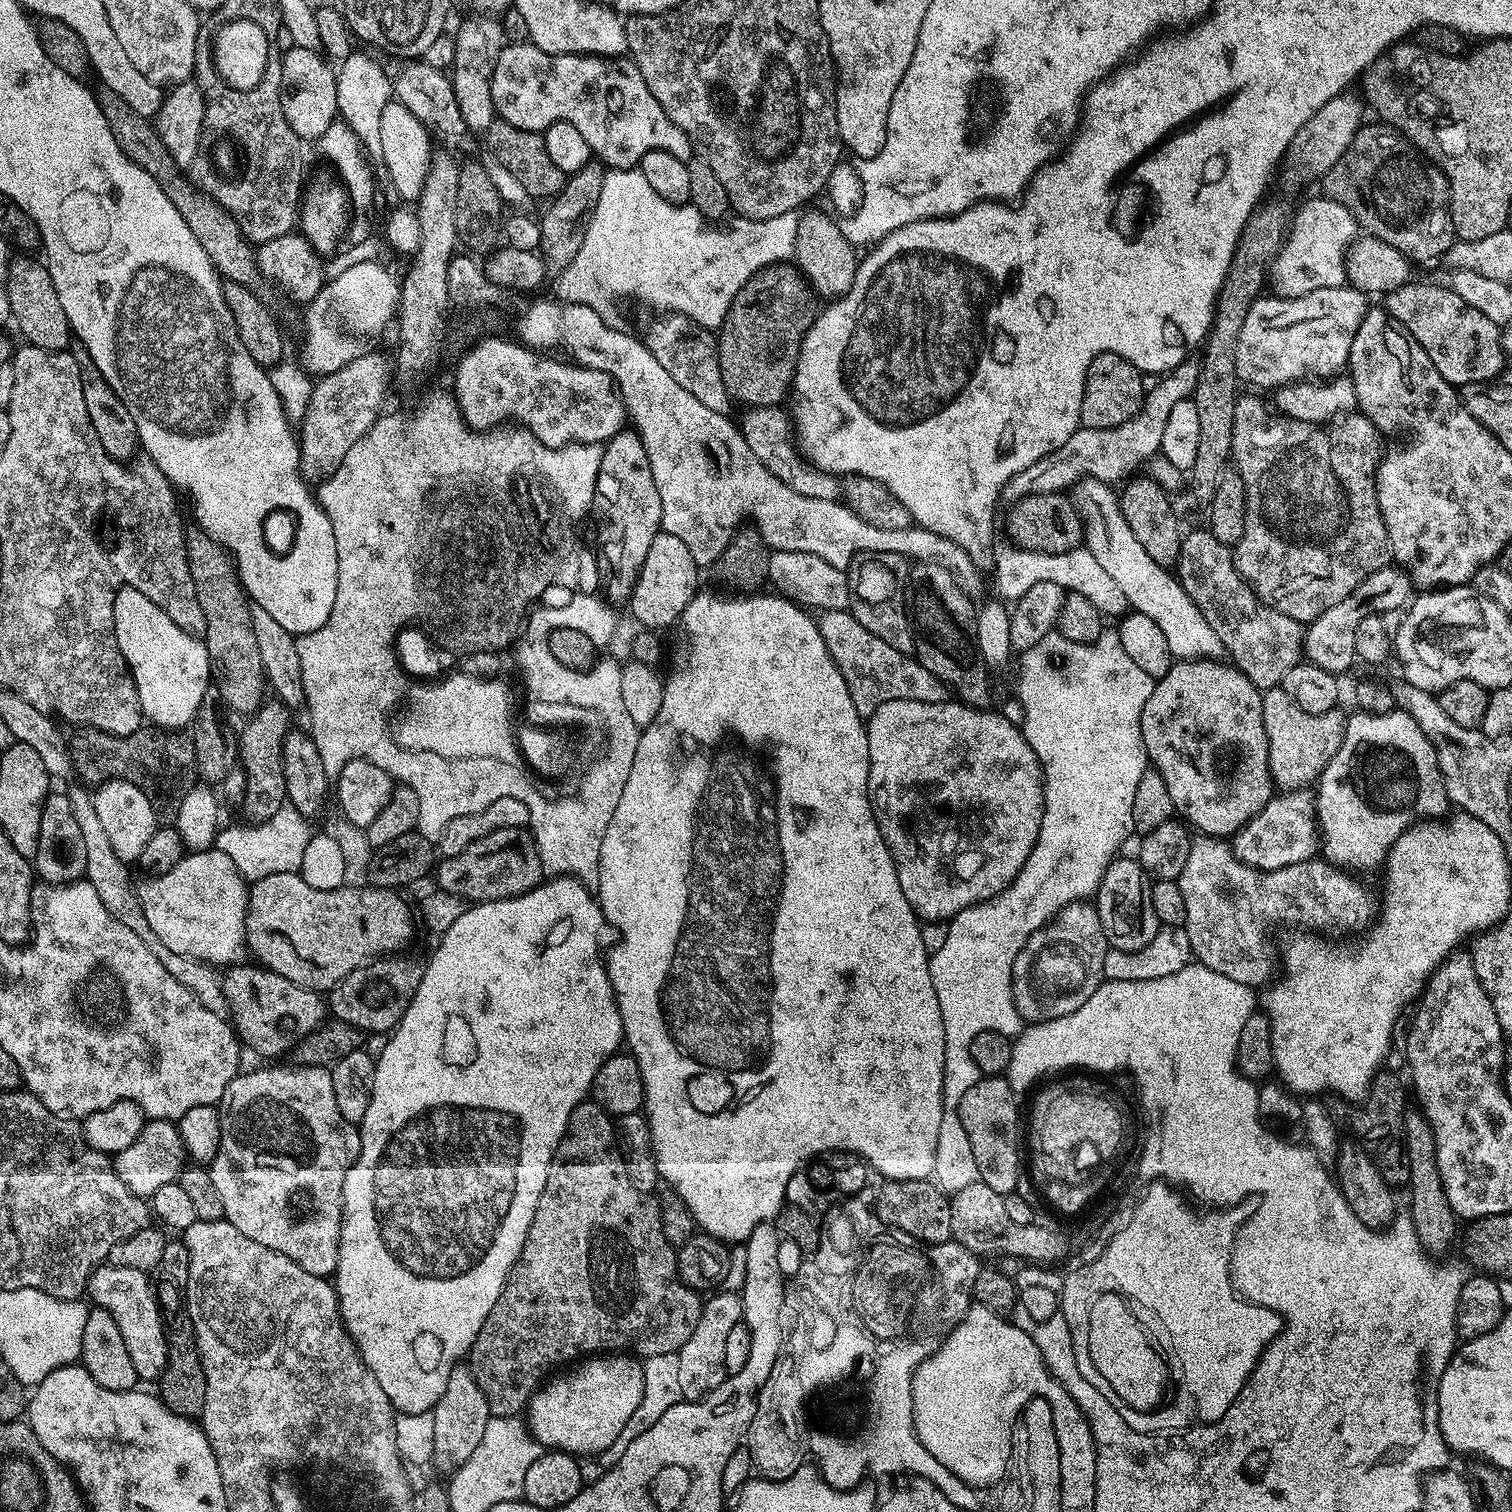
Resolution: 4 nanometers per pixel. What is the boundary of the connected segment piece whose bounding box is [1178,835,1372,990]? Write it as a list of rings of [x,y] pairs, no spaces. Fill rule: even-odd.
[[[1201,835],[1193,839],[1186,870],[1182,870],[1178,881],[1186,898],[1186,922],[1183,928],[1188,932],[1192,955],[1199,963],[1214,970],[1214,974],[1242,982],[1253,990],[1259,989],[1259,984],[1267,985],[1267,980],[1276,972],[1276,956],[1268,941],[1268,928],[1275,924],[1301,924],[1304,928],[1317,928],[1320,932],[1328,932],[1331,928],[1352,932],[1371,922],[1372,900],[1367,890],[1355,884],[1351,878],[1351,875],[1322,858],[1298,862],[1273,872],[1259,872],[1257,868],[1250,868],[1237,860],[1223,839]]]

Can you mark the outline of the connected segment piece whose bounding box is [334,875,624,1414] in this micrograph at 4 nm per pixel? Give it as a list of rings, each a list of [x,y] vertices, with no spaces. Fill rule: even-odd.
[[[568,875],[545,879],[537,884],[535,888],[523,892],[521,896],[506,898],[505,900],[491,900],[485,904],[473,903],[471,906],[465,907],[461,917],[439,937],[440,945],[433,950],[432,957],[427,957],[422,982],[418,982],[418,990],[410,1002],[410,1006],[402,1014],[399,1024],[392,1029],[390,1035],[385,1039],[389,1040],[385,1042],[380,1056],[378,1052],[375,1057],[376,1069],[374,1070],[374,1086],[370,1094],[370,1106],[366,1106],[366,1118],[358,1126],[360,1130],[360,1152],[356,1155],[356,1161],[349,1166],[345,1178],[344,1219],[341,1222],[340,1254],[334,1273],[334,1287],[336,1296],[340,1299],[340,1313],[344,1318],[344,1325],[352,1336],[352,1341],[356,1343],[356,1349],[360,1352],[360,1357],[366,1362],[370,1374],[374,1374],[374,1378],[378,1378],[378,1386],[382,1386],[382,1391],[386,1394],[386,1398],[390,1398],[393,1409],[397,1413],[422,1414],[423,1412],[431,1412],[436,1407],[438,1398],[442,1398],[442,1394],[446,1391],[446,1382],[450,1382],[450,1370],[454,1370],[458,1361],[471,1353],[472,1343],[478,1338],[478,1330],[482,1330],[482,1322],[486,1322],[486,1314],[490,1314],[490,1310],[494,1310],[494,1302],[498,1302],[498,1294],[502,1294],[506,1278],[526,1242],[526,1234],[530,1230],[530,1222],[534,1218],[534,1210],[538,1206],[542,1186],[546,1186],[546,1174],[550,1170],[552,1156],[555,1154],[561,1138],[564,1137],[564,1131],[568,1129],[570,1114],[591,1093],[592,1083],[598,1074],[598,1070],[612,1056],[617,1055],[619,1048],[616,1047],[621,1047],[624,1039],[624,1027],[622,1026],[616,995],[608,977],[608,970],[605,961],[602,959],[602,948],[600,952],[600,927],[605,927],[605,924],[604,913],[600,911],[597,897],[586,885]]]

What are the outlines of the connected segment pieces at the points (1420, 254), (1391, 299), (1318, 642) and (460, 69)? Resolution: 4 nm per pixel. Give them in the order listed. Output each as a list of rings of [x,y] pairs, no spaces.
[[[1383,122],[1375,123],[1365,123],[1358,130],[1354,142],[1350,142],[1346,154],[1342,154],[1342,158],[1338,158],[1338,162],[1334,162],[1334,166],[1330,166],[1330,170],[1323,173],[1323,195],[1346,206],[1346,210],[1350,210],[1357,225],[1367,235],[1382,238],[1382,242],[1390,242],[1394,250],[1398,250],[1409,260],[1436,260],[1439,256],[1441,259],[1454,243],[1448,180],[1427,156],[1420,155],[1420,151],[1401,132]]]
[[[1409,282],[1383,297],[1383,307],[1430,354],[1434,370],[1454,386],[1486,384],[1505,371],[1504,337],[1501,325],[1490,322],[1486,314],[1474,310],[1474,306],[1462,302],[1451,287],[1440,284],[1416,284]]]
[[[1389,566],[1370,574],[1370,578],[1363,580],[1349,596],[1342,598],[1338,606],[1330,606],[1330,610],[1323,612],[1303,629],[1303,659],[1327,672],[1341,674],[1356,660],[1354,630],[1358,627],[1358,622],[1367,616],[1407,609],[1413,599],[1412,577],[1403,567]]]
[[[468,18],[468,21],[454,32],[454,39],[456,50],[450,69],[450,79],[458,109],[461,110],[469,133],[484,134],[496,116],[496,107],[490,98],[490,78],[494,74],[494,62],[498,62],[498,54],[504,49],[506,37],[495,21],[488,18]]]

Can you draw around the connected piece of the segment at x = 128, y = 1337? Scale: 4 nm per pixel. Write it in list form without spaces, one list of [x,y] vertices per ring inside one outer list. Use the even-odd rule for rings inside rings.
[[[105,1262],[92,1271],[92,1277],[88,1279],[87,1295],[92,1296],[91,1303],[95,1307],[105,1308],[114,1314],[114,1322],[118,1322],[122,1342],[126,1342],[126,1350],[130,1353],[130,1362],[134,1362],[137,1377],[141,1381],[156,1382],[163,1377],[168,1366],[168,1334],[154,1284],[152,1288],[148,1279],[149,1273],[142,1270],[130,1270],[126,1266]]]

